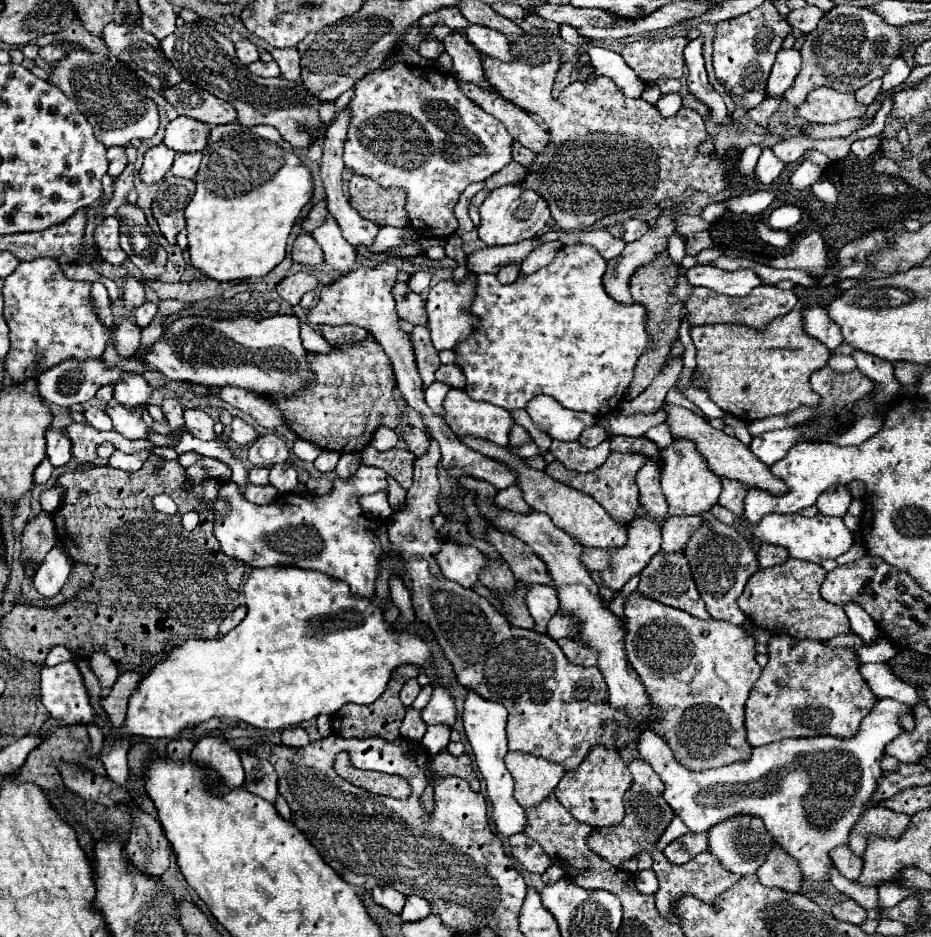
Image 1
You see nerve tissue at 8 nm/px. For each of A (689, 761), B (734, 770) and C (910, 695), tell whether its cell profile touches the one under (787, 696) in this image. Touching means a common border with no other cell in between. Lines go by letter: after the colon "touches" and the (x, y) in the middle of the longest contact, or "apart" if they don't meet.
A: touches (744, 711)
B: touches (820, 735)
C: touches (866, 682)

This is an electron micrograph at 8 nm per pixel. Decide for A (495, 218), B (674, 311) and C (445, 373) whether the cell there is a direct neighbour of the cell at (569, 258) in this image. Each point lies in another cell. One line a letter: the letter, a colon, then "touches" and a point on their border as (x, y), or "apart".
A: apart
B: touches (645, 350)
C: touches (462, 373)

